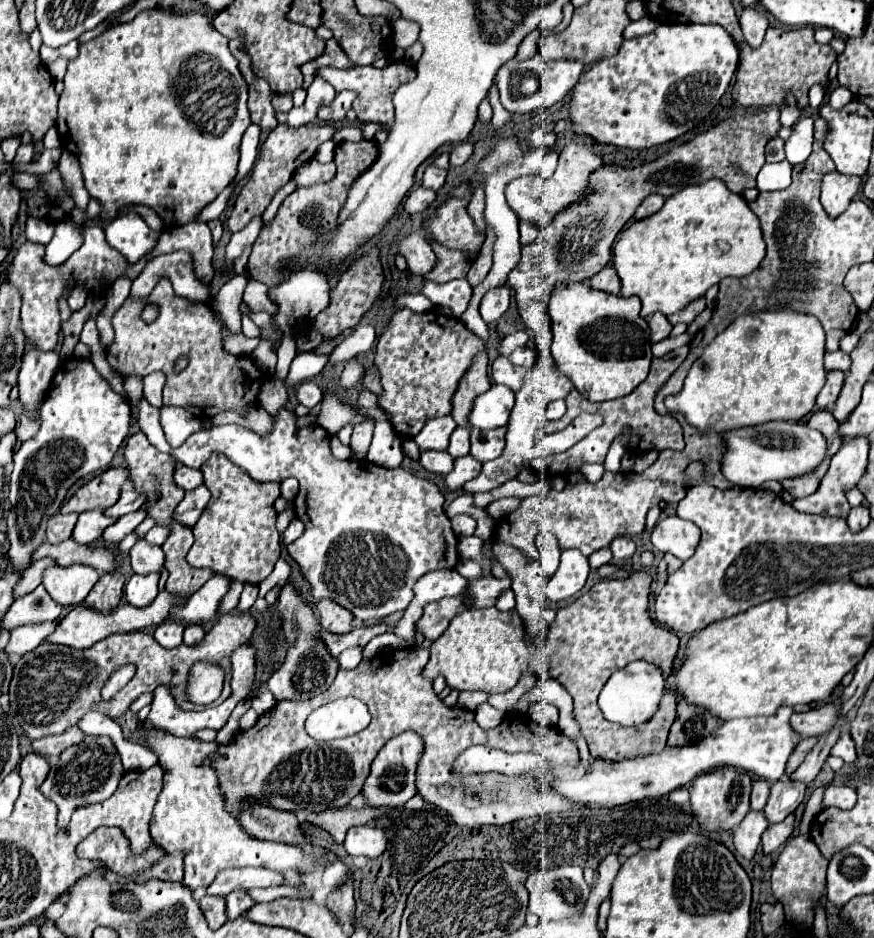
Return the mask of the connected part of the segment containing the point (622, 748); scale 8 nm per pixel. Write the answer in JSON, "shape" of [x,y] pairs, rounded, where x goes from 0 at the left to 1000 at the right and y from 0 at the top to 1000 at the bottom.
{"shape":[[[732,608],[716,616],[696,616],[680,623],[661,640],[636,652],[636,661],[627,665],[622,684],[616,689],[602,684],[602,670],[590,650],[574,652],[570,648],[554,648],[529,652],[494,687],[485,721],[499,723],[506,719],[515,733],[526,738],[551,736],[558,740],[586,736],[602,716],[611,716],[616,723],[634,723],[657,746],[654,761],[673,791],[677,808],[716,810],[719,806],[755,802],[762,795],[764,778],[773,763],[773,740],[762,740],[739,772],[721,776],[691,768],[682,751],[696,723],[725,704],[748,708],[760,716],[760,721],[769,716],[778,682],[762,670],[760,674],[751,674],[751,665],[741,652],[744,620],[746,614]]]}

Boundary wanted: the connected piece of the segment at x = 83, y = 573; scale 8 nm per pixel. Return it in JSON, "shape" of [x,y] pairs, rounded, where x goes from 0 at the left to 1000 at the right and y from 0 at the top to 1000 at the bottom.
{"shape":[[[80,601],[76,606],[57,603],[50,608],[48,625],[71,646],[89,646],[103,633],[114,612],[98,601]]]}

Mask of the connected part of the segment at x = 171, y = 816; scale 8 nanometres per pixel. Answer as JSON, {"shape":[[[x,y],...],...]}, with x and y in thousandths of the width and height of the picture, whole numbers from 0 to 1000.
{"shape":[[[160,772],[158,783],[160,783],[160,787],[165,787],[169,791],[169,797],[181,804],[183,817],[192,819],[192,823],[188,827],[188,840],[185,840],[181,855],[176,859],[176,866],[174,866],[172,891],[190,908],[199,908],[199,906],[215,908],[211,915],[211,938],[208,940],[217,949],[224,949],[227,945],[238,947],[243,942],[243,938],[247,936],[247,932],[256,925],[300,923],[300,925],[307,925],[307,928],[314,928],[320,932],[327,932],[327,930],[355,932],[362,925],[368,925],[373,915],[380,917],[380,913],[375,913],[375,908],[371,904],[366,904],[366,913],[362,915],[357,902],[332,902],[332,900],[320,900],[320,898],[300,898],[300,896],[286,893],[279,887],[279,883],[272,878],[272,874],[263,866],[259,866],[259,861],[256,861],[256,851],[252,849],[252,840],[247,840],[247,823],[243,823],[243,819],[238,819],[238,814],[233,814],[233,810],[238,810],[238,806],[243,806],[243,802],[247,802],[247,797],[249,797],[247,791],[229,791],[222,787],[201,787],[201,785],[192,785],[192,780],[169,780],[169,778],[165,778],[165,772]]]}

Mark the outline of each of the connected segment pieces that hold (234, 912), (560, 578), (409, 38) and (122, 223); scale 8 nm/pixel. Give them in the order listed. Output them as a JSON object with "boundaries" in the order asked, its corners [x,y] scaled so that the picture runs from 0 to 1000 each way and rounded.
{"boundaries":[[[[265,951],[259,955],[259,974],[263,981],[270,981],[279,972],[284,972],[293,962],[281,951]]],[[[645,586],[641,595],[641,603],[625,625],[627,640],[638,642],[657,635],[670,623],[673,610],[675,610],[673,595],[668,595],[666,588]]],[[[455,19],[453,23],[449,23],[449,43],[458,51],[469,51],[478,43],[478,34],[481,34],[481,28],[471,21]]],[[[144,226],[128,235],[121,243],[121,258],[133,264],[146,281],[165,277],[181,260],[181,249],[174,249],[172,241],[156,226]]]]}

